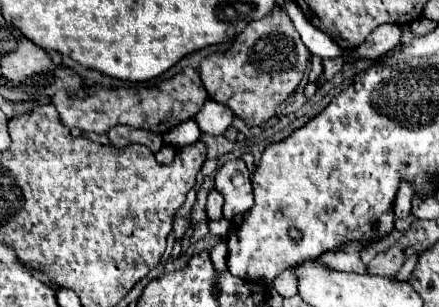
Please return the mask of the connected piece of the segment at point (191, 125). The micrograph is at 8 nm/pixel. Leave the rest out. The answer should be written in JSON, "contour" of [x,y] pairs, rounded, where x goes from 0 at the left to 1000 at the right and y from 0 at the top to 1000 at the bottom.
{"contour":[[[431,388],[431,394],[417,394],[399,420],[390,420],[390,427],[376,433],[371,440],[371,459],[385,479],[412,485],[412,479],[426,479],[426,472],[449,466],[453,446],[458,446],[458,420],[453,420],[449,394],[444,388]]]}

